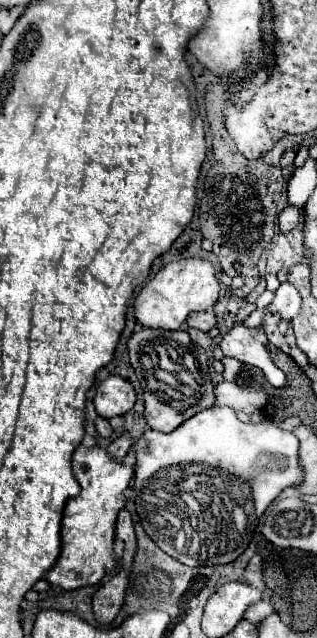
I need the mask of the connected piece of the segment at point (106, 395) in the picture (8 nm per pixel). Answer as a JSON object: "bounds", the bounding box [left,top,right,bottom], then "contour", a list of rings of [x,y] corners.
{"bounds":[93,375,135,419],"contour":[[[109,375],[97,387],[93,403],[97,413],[105,419],[115,415],[125,415],[135,405],[135,389],[127,379],[119,375]]]}

